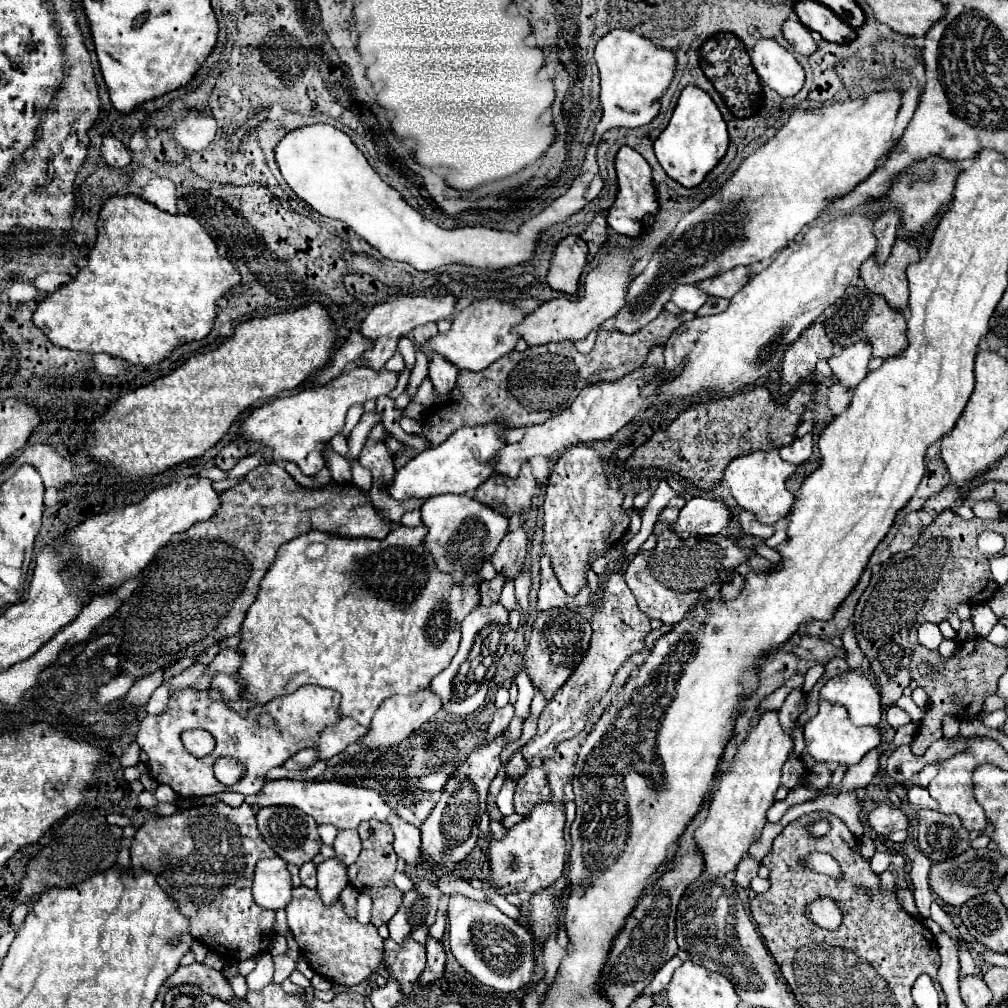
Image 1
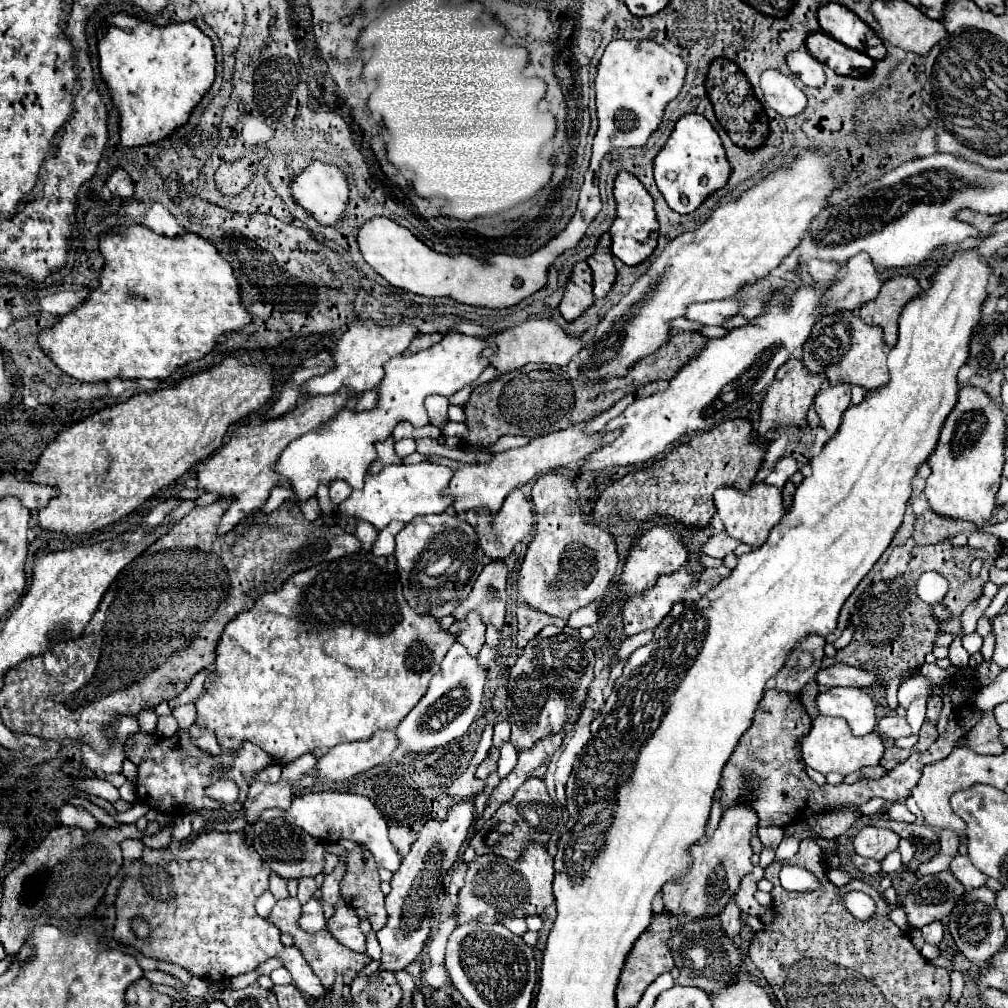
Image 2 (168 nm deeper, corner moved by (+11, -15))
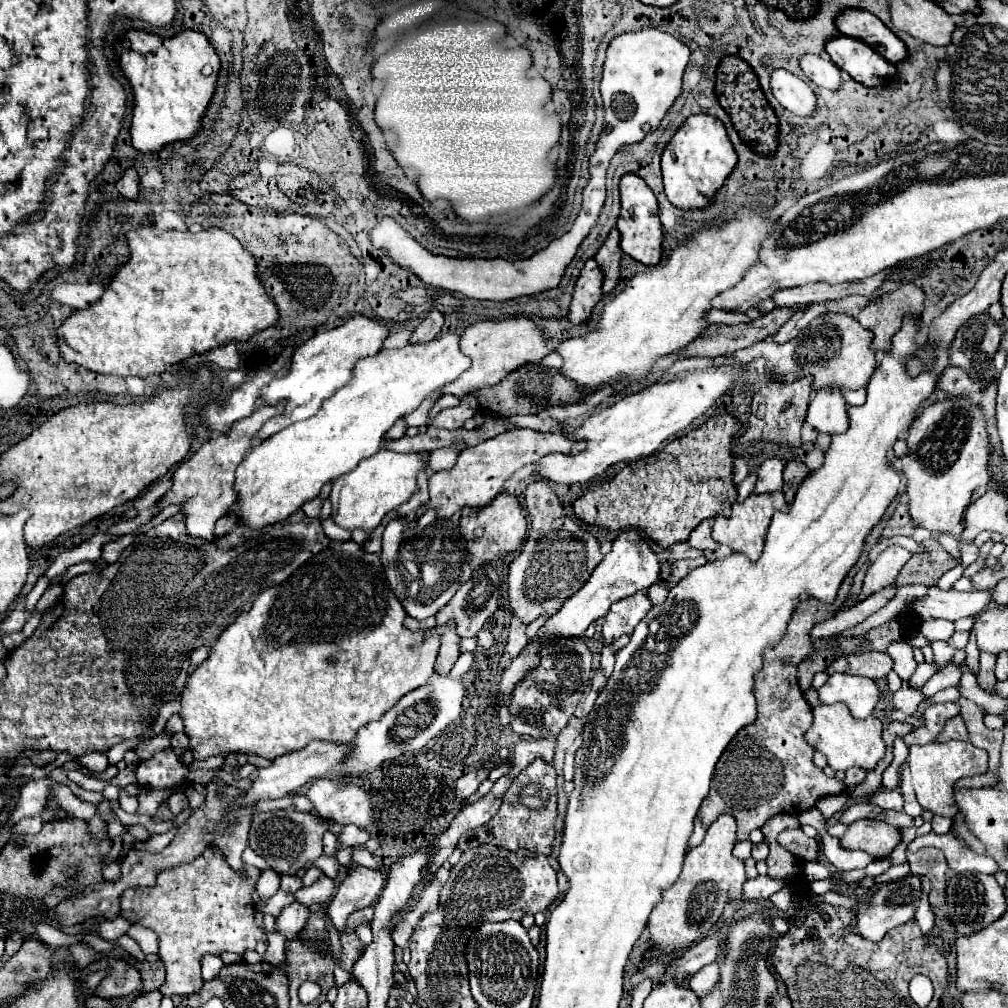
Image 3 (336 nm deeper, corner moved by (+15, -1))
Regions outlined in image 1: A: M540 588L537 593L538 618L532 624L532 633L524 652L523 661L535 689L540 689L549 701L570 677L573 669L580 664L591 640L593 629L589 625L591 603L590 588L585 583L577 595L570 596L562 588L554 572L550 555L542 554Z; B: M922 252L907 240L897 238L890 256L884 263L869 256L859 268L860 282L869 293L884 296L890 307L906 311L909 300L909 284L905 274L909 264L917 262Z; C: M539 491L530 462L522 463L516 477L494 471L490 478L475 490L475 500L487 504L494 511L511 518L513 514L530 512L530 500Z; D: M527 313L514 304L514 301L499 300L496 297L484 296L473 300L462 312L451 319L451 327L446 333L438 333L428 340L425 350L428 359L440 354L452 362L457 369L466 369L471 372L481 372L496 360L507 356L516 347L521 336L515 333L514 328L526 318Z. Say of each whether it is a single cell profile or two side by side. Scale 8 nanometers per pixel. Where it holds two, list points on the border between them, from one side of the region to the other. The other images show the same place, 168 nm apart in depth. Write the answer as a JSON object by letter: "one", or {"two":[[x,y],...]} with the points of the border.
{"A":{"two":[[586,605],[574,608],[569,606],[550,607],[540,611]]},"B":"one","C":"one","D":"one"}

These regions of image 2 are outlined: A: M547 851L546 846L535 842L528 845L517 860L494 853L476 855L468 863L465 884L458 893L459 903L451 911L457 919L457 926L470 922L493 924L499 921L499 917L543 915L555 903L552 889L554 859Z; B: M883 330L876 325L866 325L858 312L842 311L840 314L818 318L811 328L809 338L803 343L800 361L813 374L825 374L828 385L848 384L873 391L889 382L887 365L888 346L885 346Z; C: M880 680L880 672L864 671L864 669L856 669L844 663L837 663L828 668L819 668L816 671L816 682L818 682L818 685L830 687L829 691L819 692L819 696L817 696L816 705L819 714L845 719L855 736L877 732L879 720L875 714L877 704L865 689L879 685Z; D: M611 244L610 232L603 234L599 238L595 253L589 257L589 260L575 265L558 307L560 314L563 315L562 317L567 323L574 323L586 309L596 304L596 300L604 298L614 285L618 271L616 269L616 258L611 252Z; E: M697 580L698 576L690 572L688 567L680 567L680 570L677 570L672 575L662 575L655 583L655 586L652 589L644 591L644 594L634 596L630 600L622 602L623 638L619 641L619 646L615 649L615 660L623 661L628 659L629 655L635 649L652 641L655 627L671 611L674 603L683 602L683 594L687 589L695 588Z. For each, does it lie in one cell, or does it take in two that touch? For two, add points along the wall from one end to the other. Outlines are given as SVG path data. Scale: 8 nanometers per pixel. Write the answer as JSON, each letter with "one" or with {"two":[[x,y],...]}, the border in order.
{"A":"one","B":"one","C":{"two":[[830,688],[839,685],[862,687],[864,689]]},"D":{"two":[[586,261],[591,269],[592,292],[596,299]]},"E":{"two":[[652,630],[648,629],[623,637]]}}

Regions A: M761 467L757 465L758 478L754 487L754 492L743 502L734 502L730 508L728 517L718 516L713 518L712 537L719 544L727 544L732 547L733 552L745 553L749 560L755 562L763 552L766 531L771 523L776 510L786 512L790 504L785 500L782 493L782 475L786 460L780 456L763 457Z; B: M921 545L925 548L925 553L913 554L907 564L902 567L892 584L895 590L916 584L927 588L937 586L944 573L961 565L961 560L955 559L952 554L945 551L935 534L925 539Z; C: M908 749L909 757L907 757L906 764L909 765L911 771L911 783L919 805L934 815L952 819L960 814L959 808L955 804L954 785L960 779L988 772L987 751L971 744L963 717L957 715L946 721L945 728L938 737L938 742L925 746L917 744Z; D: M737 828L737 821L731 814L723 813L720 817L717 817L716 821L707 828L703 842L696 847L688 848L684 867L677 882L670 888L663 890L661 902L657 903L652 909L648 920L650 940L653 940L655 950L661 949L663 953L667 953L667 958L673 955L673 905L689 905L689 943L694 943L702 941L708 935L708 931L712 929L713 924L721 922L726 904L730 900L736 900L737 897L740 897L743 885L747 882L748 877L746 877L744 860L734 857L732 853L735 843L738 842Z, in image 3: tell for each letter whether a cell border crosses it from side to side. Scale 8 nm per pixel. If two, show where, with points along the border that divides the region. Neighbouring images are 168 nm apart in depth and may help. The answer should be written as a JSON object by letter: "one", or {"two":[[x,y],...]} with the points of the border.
{"A":{"two":[[781,491],[767,492],[754,492]]},"B":"one","C":{"two":[[938,742],[950,738],[969,742]]},"D":"one"}

